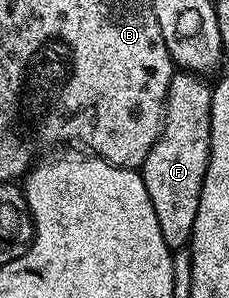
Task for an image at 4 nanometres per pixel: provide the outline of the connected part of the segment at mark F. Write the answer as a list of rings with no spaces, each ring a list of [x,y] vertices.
[[[174,71],[165,99],[161,137],[151,146],[151,154],[147,154],[139,169],[151,206],[155,206],[155,218],[159,218],[163,242],[167,242],[170,250],[184,249],[192,241],[195,214],[199,214],[199,194],[203,190],[211,146],[213,90],[210,81],[205,80],[208,79],[204,75],[195,72]]]

